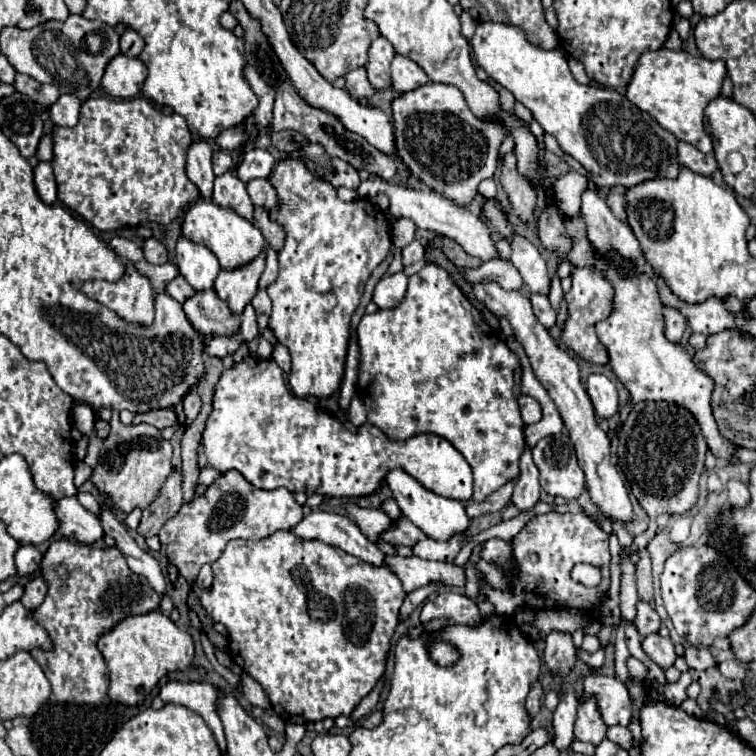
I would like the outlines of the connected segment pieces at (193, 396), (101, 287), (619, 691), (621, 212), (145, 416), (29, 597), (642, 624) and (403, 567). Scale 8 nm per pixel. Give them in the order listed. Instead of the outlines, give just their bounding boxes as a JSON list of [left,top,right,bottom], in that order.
[[183,392,202,426],[78,260,154,326],[578,676,632,726],[606,192,626,222],[134,408,176,428],[20,578,48,610],[634,602,660,636],[386,556,466,594]]

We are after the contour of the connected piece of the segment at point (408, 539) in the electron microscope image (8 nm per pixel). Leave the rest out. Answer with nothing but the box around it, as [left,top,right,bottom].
[376,514,426,546]

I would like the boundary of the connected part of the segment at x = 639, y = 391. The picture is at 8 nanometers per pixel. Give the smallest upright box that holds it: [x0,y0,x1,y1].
[564,214,738,460]

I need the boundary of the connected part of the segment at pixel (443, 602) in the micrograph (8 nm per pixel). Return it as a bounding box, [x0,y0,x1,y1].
[420,592,482,626]

